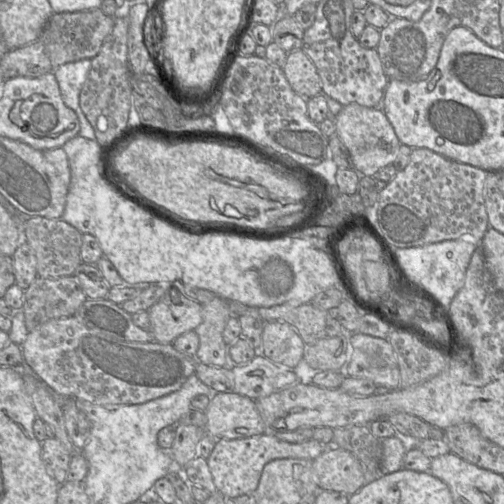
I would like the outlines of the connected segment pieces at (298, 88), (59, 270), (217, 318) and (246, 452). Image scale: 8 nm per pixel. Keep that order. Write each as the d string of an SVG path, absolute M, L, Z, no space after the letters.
M302 50L288 54L283 71L292 89L305 99L322 93L322 81L317 68Z
M41 216L25 217L24 231L28 245L37 259L37 273L42 278L72 276L82 263L82 233L62 219L49 219Z
M219 296L202 304L202 321L194 329L199 337L197 362L216 367L231 365L223 331L232 314L229 302Z
M259 434L246 438L219 438L207 458L216 489L229 498L252 494L258 487L264 466L275 459L304 458L314 460L330 445L309 439L301 443L279 440L273 434Z

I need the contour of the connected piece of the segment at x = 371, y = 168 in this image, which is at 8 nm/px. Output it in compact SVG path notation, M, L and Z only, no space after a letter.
M357 103L344 105L335 117L335 123L336 134L349 150L354 170L361 176L373 176L395 161L401 142L381 107L366 107Z

